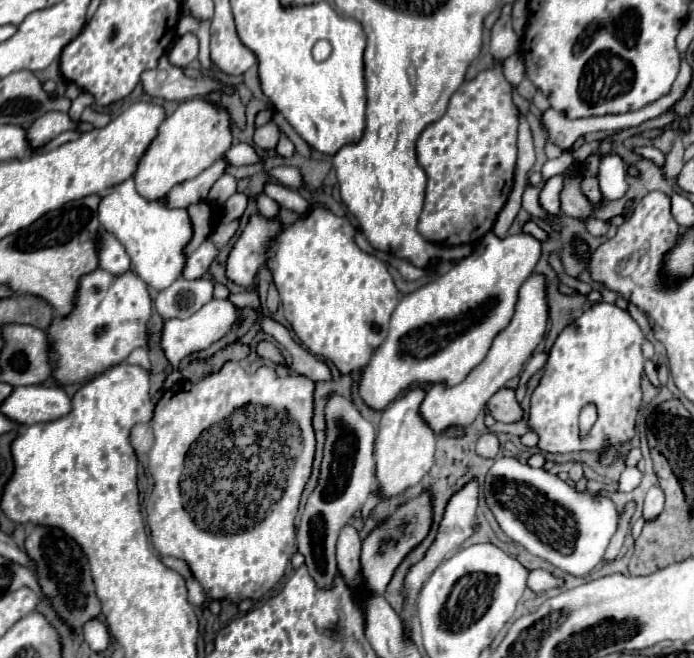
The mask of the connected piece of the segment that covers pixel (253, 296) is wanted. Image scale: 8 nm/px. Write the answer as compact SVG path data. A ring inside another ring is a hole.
M251 289L251 291L231 293L228 300L231 301L237 309L243 309L245 305L259 309L259 295L257 295L257 291L255 291L255 289Z

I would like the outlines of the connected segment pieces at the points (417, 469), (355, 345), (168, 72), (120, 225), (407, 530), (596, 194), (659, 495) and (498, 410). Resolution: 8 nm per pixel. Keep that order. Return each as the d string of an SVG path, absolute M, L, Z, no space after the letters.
M413 387L383 411L379 433L375 439L375 461L377 461L375 493L383 499L395 497L405 489L417 485L433 465L437 439L429 427L423 427L423 419L419 419L419 399L423 399L423 395L425 395L423 389Z
M323 207L311 209L307 217L297 219L285 229L277 217L267 219L257 213L249 217L243 233L235 241L225 261L227 279L241 287L253 286L258 269L261 265L267 265L273 275L273 283L281 295L285 317L297 333L299 341L313 355L331 361L341 375L349 375L369 361L371 351L375 351L375 347L379 347L379 343L383 343L383 339L387 337L389 317L399 303L399 291L387 271L387 265L375 255L361 251L355 245L353 237L355 227L349 223L349 219L339 217Z
M163 55L155 69L147 69L141 75L143 91L149 97L159 97L165 101L185 101L197 95L205 95L211 89L219 89L213 79L189 79L181 67L175 67Z
M127 179L115 185L115 189L101 199L99 223L127 247L135 273L149 287L161 291L181 275L185 263L183 247L187 245L187 239L191 239L191 223L185 209L167 209L161 203L145 201L135 193L133 179Z
M425 493L405 505L401 505L391 519L387 519L383 525L379 525L365 541L363 541L363 553L361 553L361 573L367 581L369 591L383 593L387 583L393 577L395 567L399 561L407 555L409 549L413 549L429 531L431 527L431 497Z
M587 177L587 179L583 179L581 187L583 187L583 193L587 195L587 199L589 199L589 201L597 203L597 201L601 199L601 191L599 191L599 183L597 183L597 179L595 179L595 177Z
M655 485L649 489L647 497L645 497L645 505L643 505L643 519L645 521L653 521L661 515L663 511L663 503L665 503L665 495L663 491Z
M499 389L491 397L491 401L487 401L487 409L495 417L495 421L503 421L503 423L519 421L523 415L523 409L515 399L513 389Z

